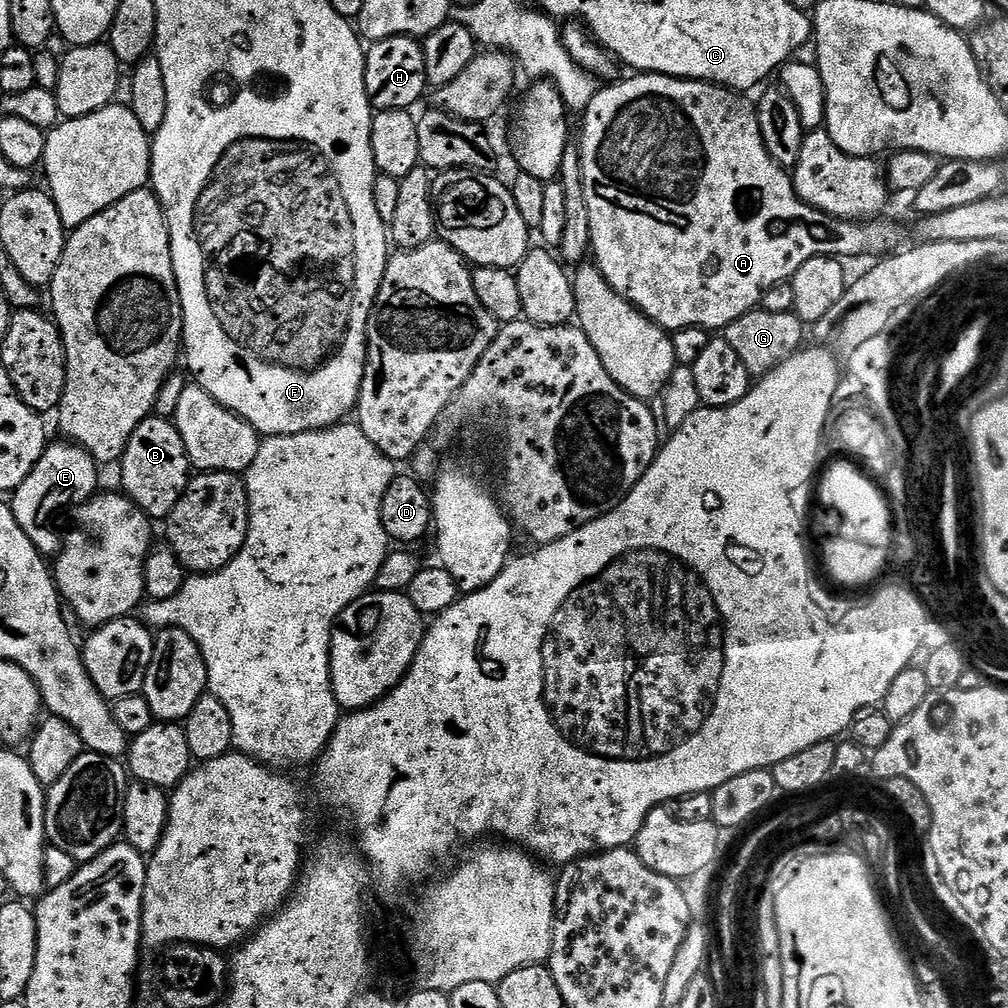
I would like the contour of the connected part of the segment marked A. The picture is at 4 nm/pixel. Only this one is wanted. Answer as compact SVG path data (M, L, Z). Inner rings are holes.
M632 74L629 80L617 79L615 82L609 83L607 86L601 87L597 91L595 98L590 102L590 106L582 114L584 125L580 128L580 137L578 143L580 146L580 161L582 162L582 190L586 194L586 210L590 214L590 234L592 235L592 246L590 249L591 259L594 261L596 268L602 274L602 278L606 278L606 282L616 291L622 298L626 298L635 306L638 311L648 319L653 320L660 328L667 330L669 333L677 332L683 328L690 326L698 326L709 330L723 330L730 326L730 322L734 322L738 318L742 318L748 312L759 309L761 307L766 290L770 290L776 284L783 284L791 281L792 276L802 266L802 262L810 262L810 258L815 256L835 256L837 258L845 258L844 256L864 256L867 252L880 252L878 254L887 253L889 250L895 249L896 243L900 240L900 232L885 218L873 218L863 222L854 220L840 220L836 216L827 216L825 212L820 212L817 208L811 208L802 197L796 192L796 187L792 184L791 175L778 162L774 162L770 158L770 154L766 150L766 142L762 138L762 130L758 122L758 114L756 113L757 105L747 100L747 95L741 94L739 91L731 88L725 88L718 84L710 84L706 80L681 80L679 76L661 76L659 74Z

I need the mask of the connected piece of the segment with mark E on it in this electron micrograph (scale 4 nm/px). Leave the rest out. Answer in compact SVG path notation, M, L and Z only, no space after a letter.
M49 443L42 458L38 458L34 470L26 474L26 478L10 496L10 507L18 526L22 526L26 538L34 542L40 555L45 558L55 557L62 547L61 533L59 531L56 533L56 528L52 525L56 512L62 511L63 508L72 510L86 503L97 495L101 487L99 486L101 469L98 467L98 461L79 444L63 443Z

